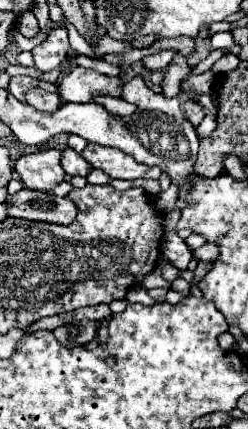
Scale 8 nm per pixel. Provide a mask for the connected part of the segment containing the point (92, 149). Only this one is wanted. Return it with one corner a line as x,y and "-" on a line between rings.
90,142
82,150
84,160
102,172
106,172
110,178
120,178
120,180
136,180
136,178
160,178
162,170
158,166
144,166
134,162
132,156
124,154
118,148
110,146
100,146

